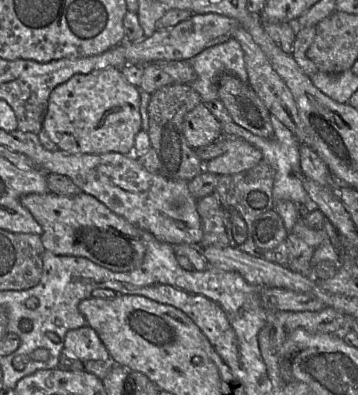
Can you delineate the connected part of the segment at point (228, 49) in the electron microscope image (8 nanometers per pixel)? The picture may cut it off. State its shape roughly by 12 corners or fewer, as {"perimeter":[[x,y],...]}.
{"perimeter":[[233,38],[189,62],[189,85],[204,104],[218,99],[224,73],[248,83],[244,52]]}

